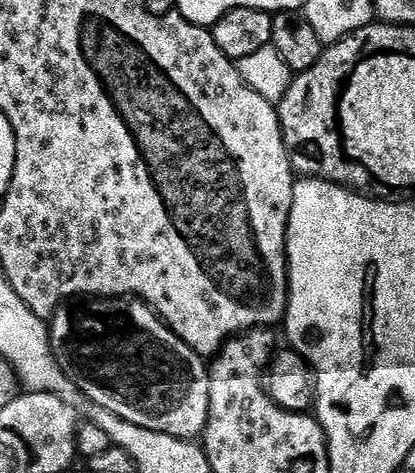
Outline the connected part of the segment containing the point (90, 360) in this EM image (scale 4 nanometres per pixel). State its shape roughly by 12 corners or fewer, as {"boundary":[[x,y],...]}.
{"boundary":[[149,305],[57,308],[60,370],[95,408],[192,439],[209,366]]}

